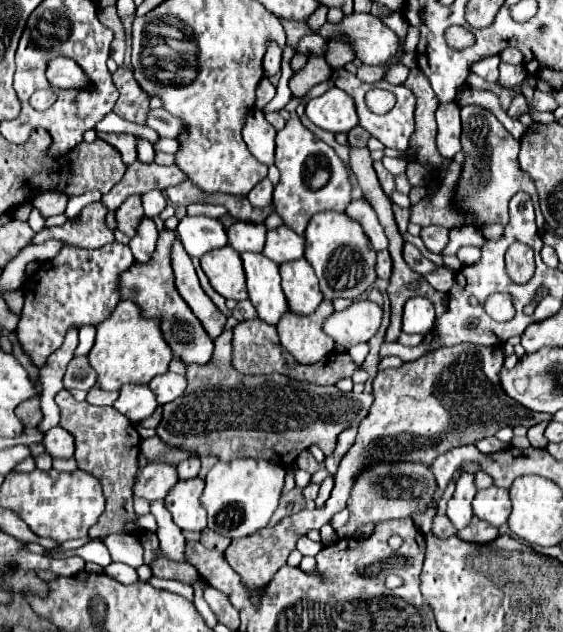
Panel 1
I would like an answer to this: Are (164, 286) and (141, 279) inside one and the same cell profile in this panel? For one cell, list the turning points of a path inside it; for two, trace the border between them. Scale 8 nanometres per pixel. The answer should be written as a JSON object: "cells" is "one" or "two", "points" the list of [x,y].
{"cells":"one","points":[[152,284]]}

